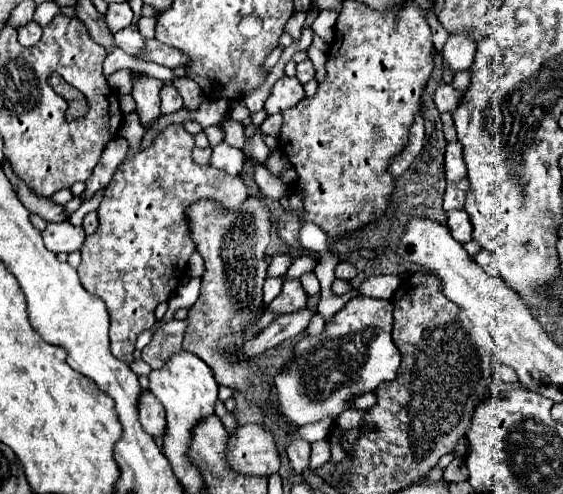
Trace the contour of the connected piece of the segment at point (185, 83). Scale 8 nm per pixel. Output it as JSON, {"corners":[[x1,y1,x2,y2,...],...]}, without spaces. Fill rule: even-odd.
{"corners":[[177,77,177,79,173,79,173,85,175,85,175,89,179,91,179,95,183,97,185,109,195,111,195,109,201,105,203,93,201,93,201,89,199,89,199,85,197,85,195,81,191,81,191,79,187,79,187,77]]}

